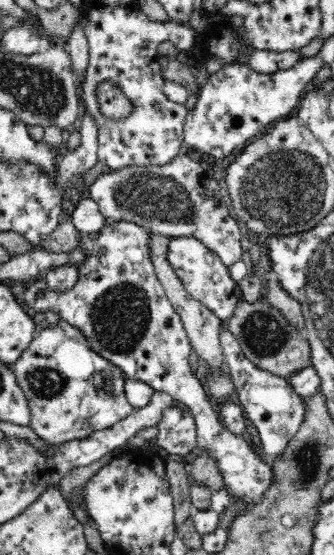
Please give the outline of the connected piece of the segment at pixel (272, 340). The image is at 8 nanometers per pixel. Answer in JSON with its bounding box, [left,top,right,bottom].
[225,299,312,378]

